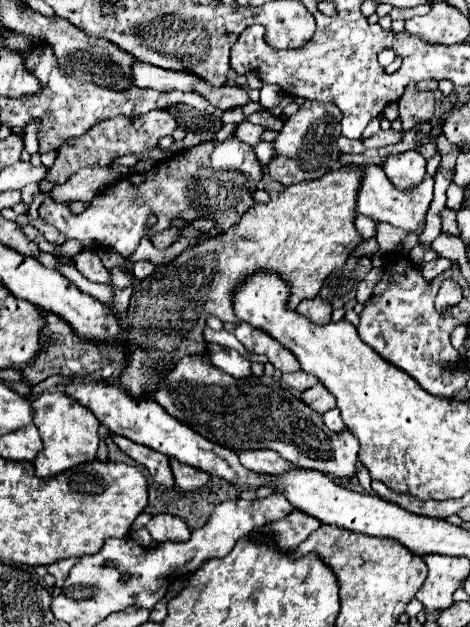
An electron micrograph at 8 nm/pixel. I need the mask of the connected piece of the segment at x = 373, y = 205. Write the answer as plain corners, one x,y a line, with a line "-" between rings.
363,166
363,186
359,192
359,202
357,202
359,214
375,222
387,222
387,224
399,226
407,232
417,232
425,226
425,216
427,216
431,200
433,200
433,178
431,176
425,176
421,186
413,188
413,192
401,192
393,188
393,184
389,182
381,166

